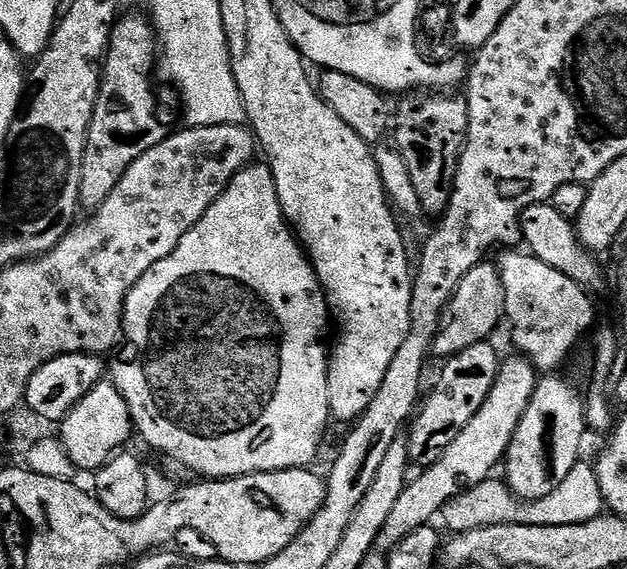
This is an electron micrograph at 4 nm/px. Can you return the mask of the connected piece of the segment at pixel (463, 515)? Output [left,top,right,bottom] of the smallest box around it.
[440,461,605,534]

